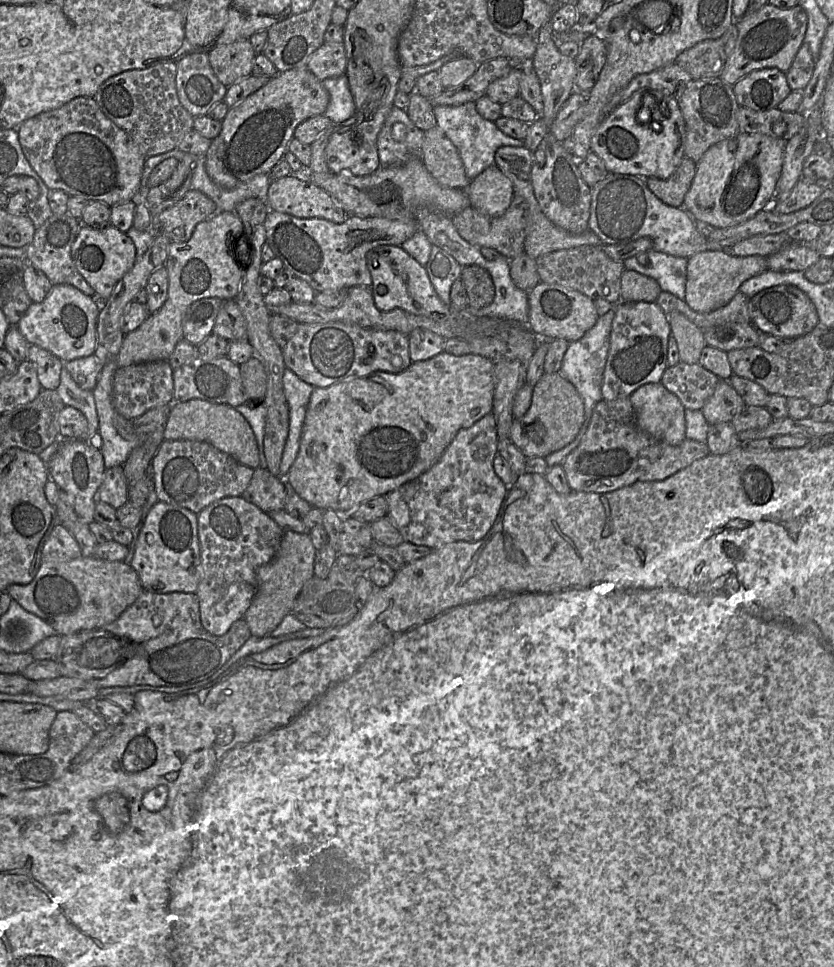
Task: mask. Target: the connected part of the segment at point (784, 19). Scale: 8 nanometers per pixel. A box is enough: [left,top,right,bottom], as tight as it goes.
[719,3,807,86]

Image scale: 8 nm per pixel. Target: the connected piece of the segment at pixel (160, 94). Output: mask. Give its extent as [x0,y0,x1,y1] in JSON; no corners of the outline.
[93,61,194,157]

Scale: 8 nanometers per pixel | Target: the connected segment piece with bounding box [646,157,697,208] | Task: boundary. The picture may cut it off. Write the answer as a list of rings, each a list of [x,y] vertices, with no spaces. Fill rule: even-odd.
[[[684,157],[676,171],[667,179],[648,178],[648,188],[665,204],[683,207],[683,202],[696,174],[697,163]]]

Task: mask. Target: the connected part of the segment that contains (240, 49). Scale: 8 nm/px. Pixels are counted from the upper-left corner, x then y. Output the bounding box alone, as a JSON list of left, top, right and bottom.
[208,39,256,87]

